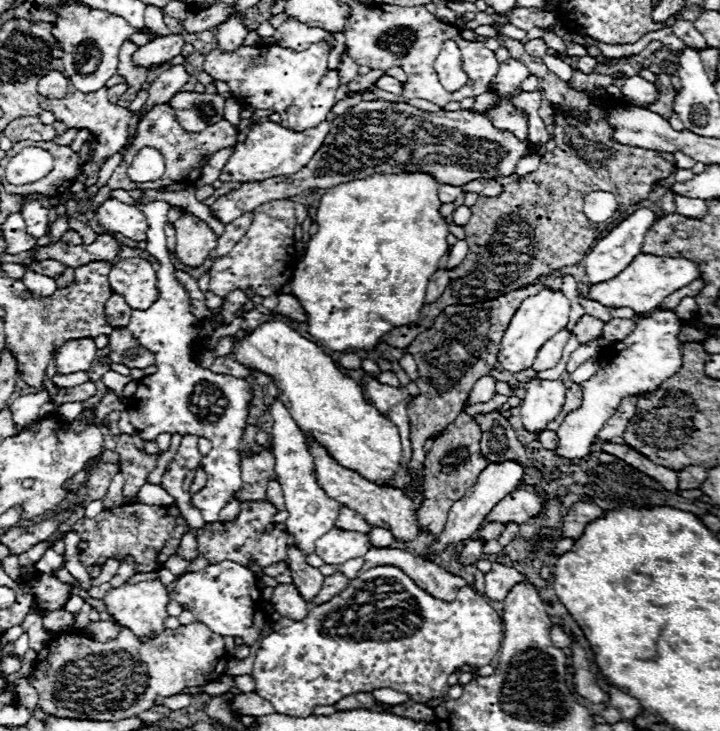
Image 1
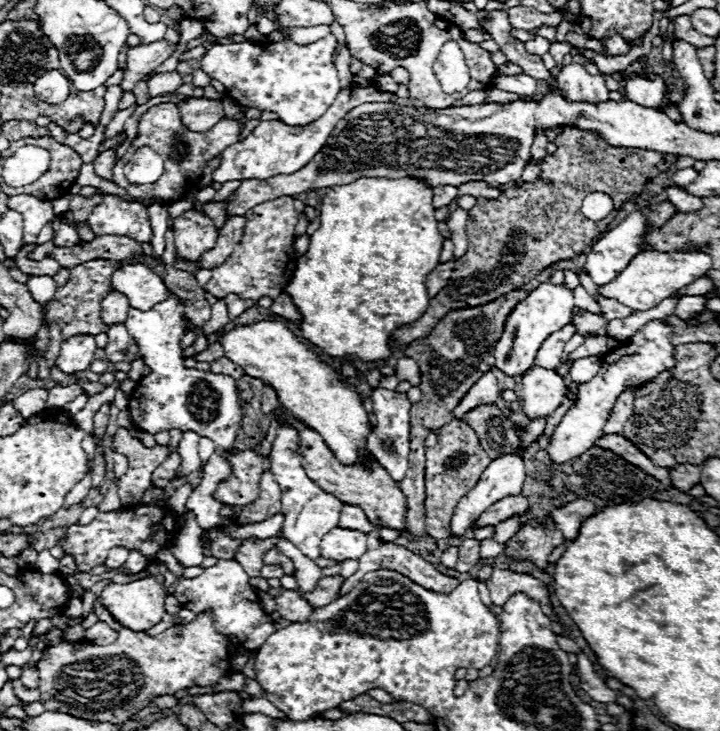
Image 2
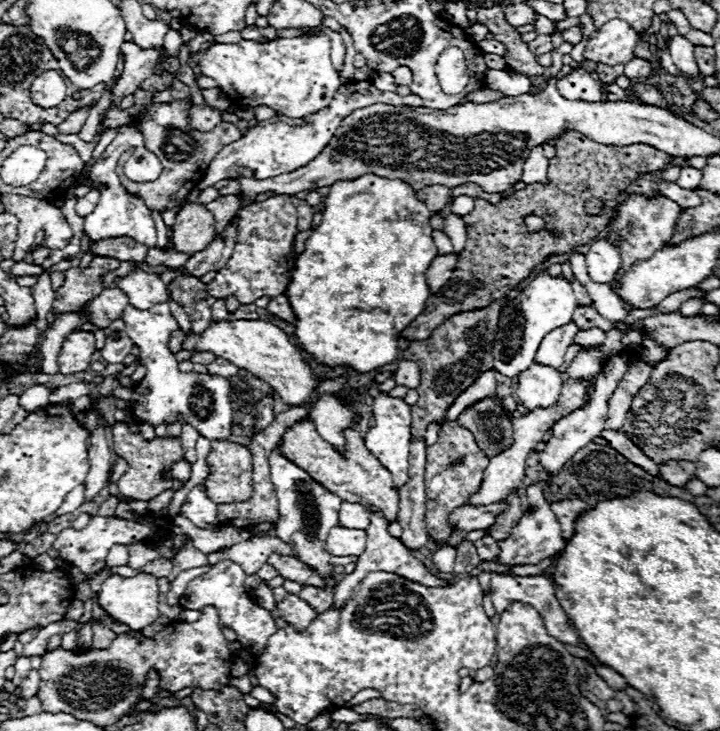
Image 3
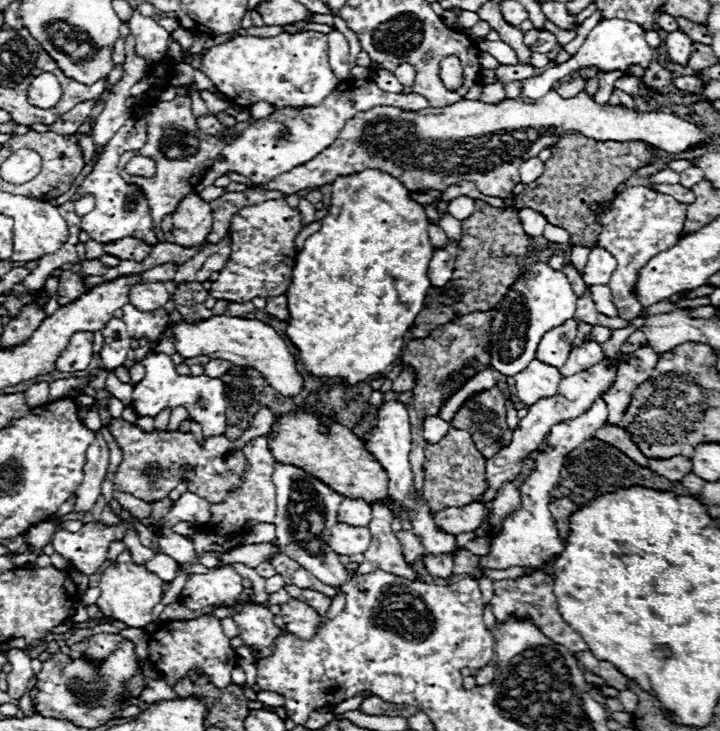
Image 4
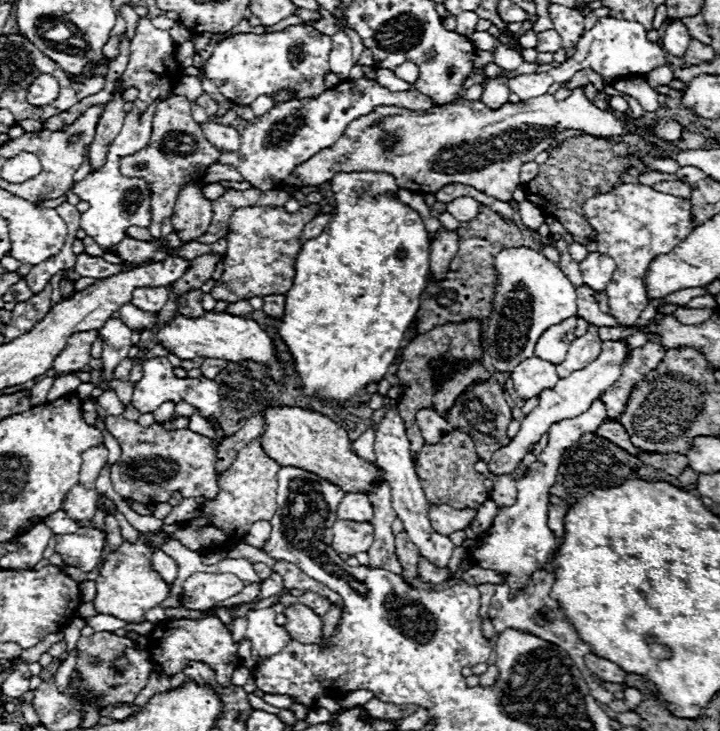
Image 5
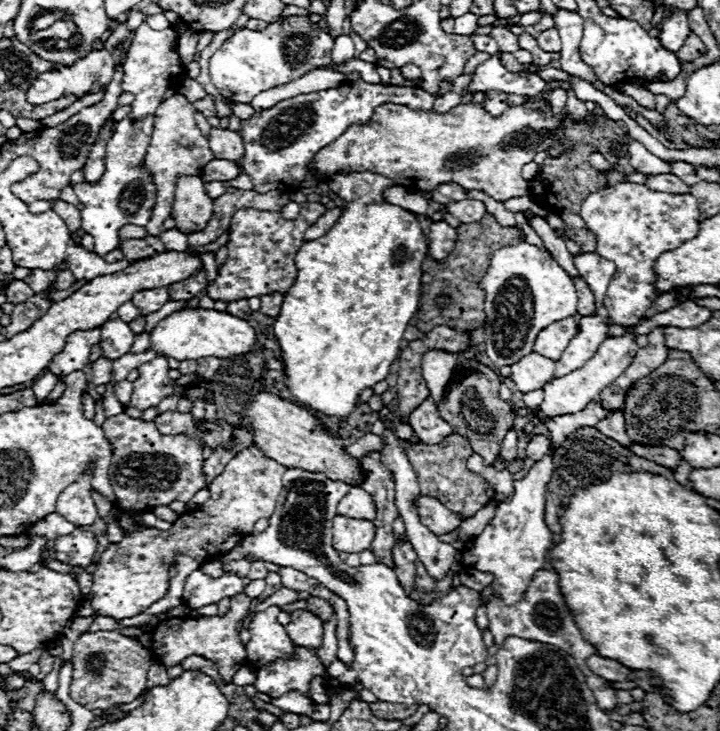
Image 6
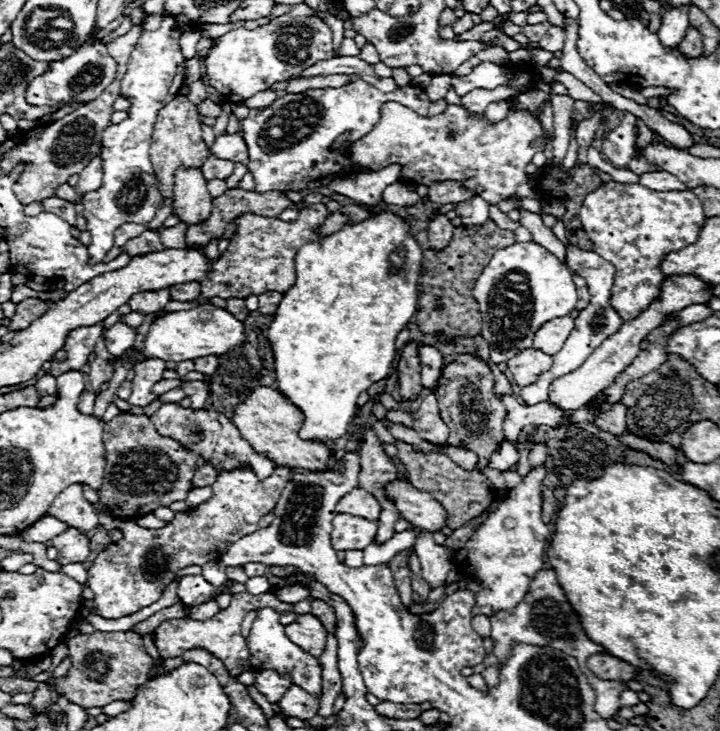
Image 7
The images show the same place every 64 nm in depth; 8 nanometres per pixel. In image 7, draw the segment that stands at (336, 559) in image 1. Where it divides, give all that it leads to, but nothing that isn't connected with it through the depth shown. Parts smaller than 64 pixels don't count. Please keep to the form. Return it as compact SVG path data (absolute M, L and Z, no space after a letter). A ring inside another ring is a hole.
M336 514L332 520L332 548L334 550L364 550L376 538L376 522L352 514Z

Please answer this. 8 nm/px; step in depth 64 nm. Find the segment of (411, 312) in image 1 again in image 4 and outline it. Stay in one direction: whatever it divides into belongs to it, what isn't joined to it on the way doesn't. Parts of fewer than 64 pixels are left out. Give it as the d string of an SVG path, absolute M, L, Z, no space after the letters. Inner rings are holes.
M364 170L350 176L338 176L332 182L332 202L330 202L328 214L322 220L322 228L318 230L318 234L310 236L304 248L298 252L294 272L292 272L292 284L286 292L288 314L290 314L288 326L286 326L286 338L298 348L304 370L314 378L330 378L330 380L340 380L346 386L356 386L358 382L364 382L366 378L374 374L382 374L390 364L394 364L400 358L400 352L404 346L404 334L410 330L414 318L422 310L424 296L430 288L428 264L430 264L432 252L434 252L434 246L430 244L430 238L428 238L428 218L426 218L424 206L420 206L418 202L412 202L408 198L408 190L394 176L386 172L378 172L378 170Z

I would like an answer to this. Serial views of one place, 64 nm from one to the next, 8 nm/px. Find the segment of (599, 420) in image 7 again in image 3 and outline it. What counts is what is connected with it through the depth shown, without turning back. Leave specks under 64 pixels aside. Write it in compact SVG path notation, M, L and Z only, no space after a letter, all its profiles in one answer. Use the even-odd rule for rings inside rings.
M604 430L604 432L600 432L598 440L604 442L604 444L608 444L608 446L612 446L618 452L622 452L622 456L626 456L630 462L638 464L640 468L646 468L646 472L654 472L656 476L660 476L656 462L652 462L650 458L646 458L642 454L642 450L622 430Z

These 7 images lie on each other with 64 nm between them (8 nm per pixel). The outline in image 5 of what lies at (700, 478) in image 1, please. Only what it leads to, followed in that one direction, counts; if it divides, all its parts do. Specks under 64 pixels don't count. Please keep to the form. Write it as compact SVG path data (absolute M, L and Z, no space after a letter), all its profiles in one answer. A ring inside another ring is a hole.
M642 452L638 454L640 460L646 460L646 464L654 464L666 472L670 472L672 476L682 474L682 470L688 466L686 456L678 454L678 452L668 452L668 454L660 454L660 452Z

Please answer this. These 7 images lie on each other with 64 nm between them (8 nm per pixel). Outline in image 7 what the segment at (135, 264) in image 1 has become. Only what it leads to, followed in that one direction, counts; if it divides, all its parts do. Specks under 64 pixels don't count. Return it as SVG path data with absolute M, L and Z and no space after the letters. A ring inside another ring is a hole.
M164 288L160 292L140 292L138 296L130 298L128 306L138 314L150 314L164 308L168 302L170 302L170 292Z

